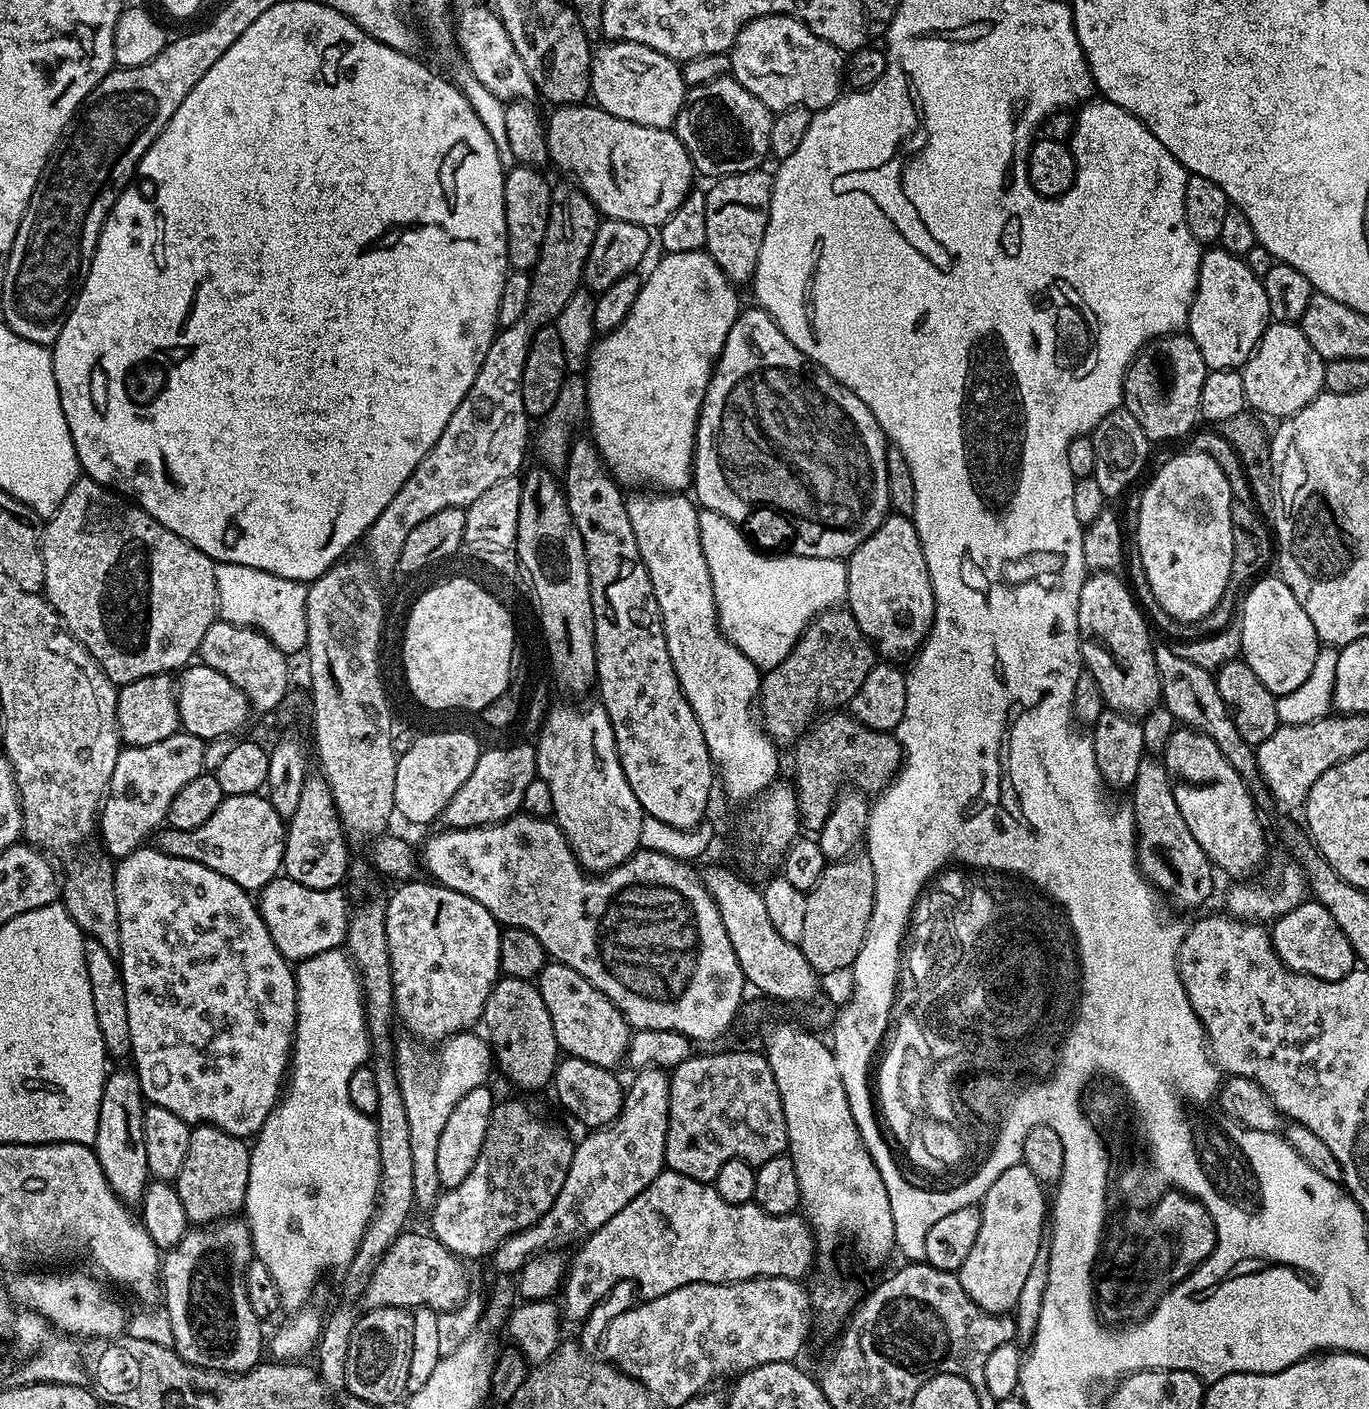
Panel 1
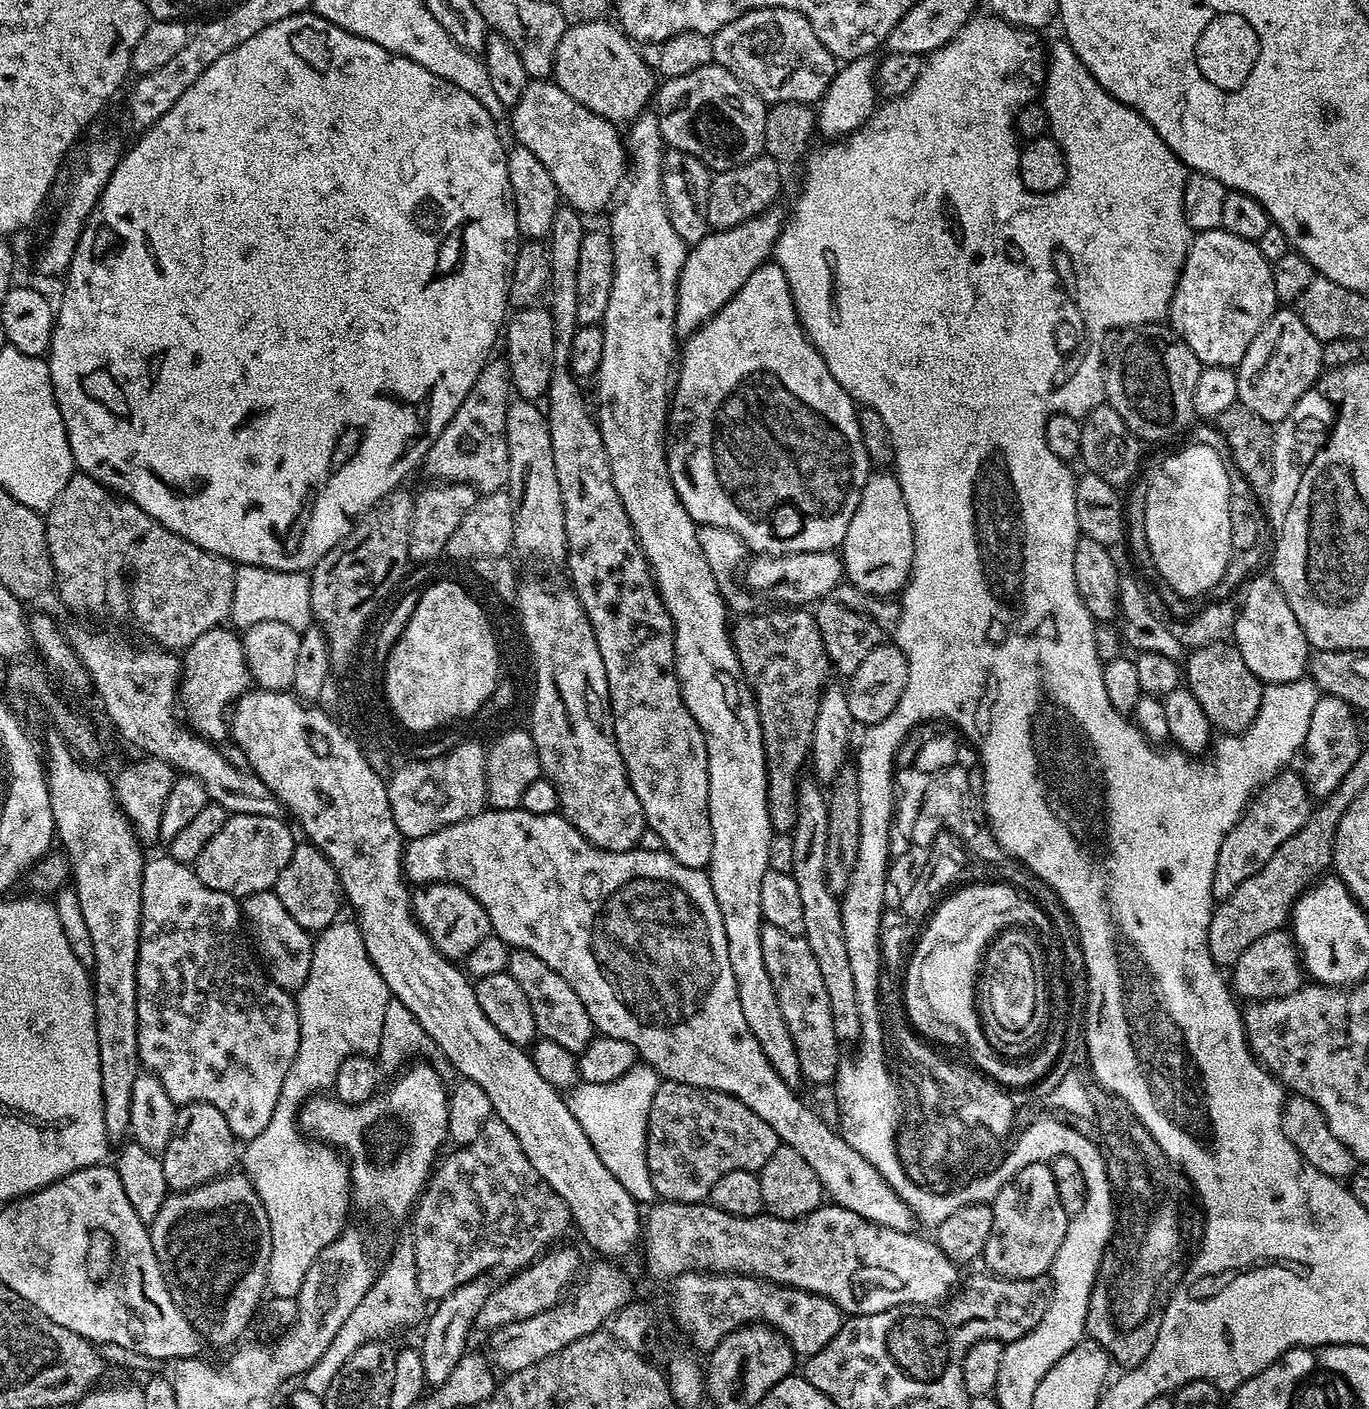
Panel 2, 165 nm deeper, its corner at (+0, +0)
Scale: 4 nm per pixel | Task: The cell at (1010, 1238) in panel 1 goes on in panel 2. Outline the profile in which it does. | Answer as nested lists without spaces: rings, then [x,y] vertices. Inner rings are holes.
[[[1047,1163],[1031,1164],[1020,1168],[1018,1174],[1004,1183],[996,1197],[990,1201],[994,1214],[994,1226],[990,1238],[986,1238],[982,1264],[993,1276],[1038,1278],[1051,1269],[1054,1254],[1066,1238],[1070,1217],[1058,1202],[1058,1190],[1054,1190],[1054,1174]]]

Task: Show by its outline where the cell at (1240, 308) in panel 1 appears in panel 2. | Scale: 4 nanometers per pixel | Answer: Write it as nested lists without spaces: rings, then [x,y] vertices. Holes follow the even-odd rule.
[[[1219,227],[1214,230],[1206,230],[1205,232],[1195,233],[1191,237],[1188,245],[1188,253],[1184,259],[1184,265],[1180,271],[1180,277],[1176,283],[1176,289],[1172,295],[1172,301],[1168,307],[1167,319],[1170,321],[1170,327],[1173,332],[1184,340],[1186,346],[1197,355],[1200,362],[1204,366],[1210,367],[1226,367],[1235,369],[1246,354],[1246,350],[1250,350],[1250,342],[1254,342],[1254,338],[1262,330],[1262,326],[1266,326],[1266,322],[1278,310],[1278,301],[1274,294],[1274,278],[1272,277],[1272,265],[1269,257],[1264,257],[1264,252],[1260,249],[1261,245],[1255,240],[1247,240],[1246,238],[1238,238],[1238,234],[1230,234],[1226,229]]]

